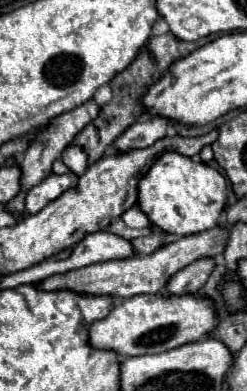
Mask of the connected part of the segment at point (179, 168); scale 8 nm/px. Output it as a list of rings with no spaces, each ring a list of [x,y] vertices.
[[[164,153],[156,165],[140,179],[140,209],[154,227],[174,235],[194,235],[218,225],[226,205],[226,179],[206,163],[196,163],[180,153]]]

